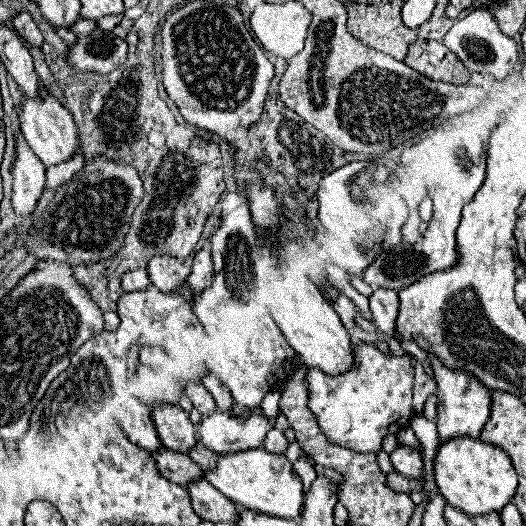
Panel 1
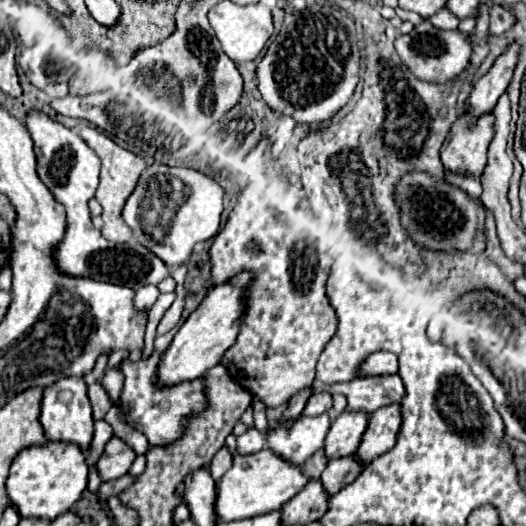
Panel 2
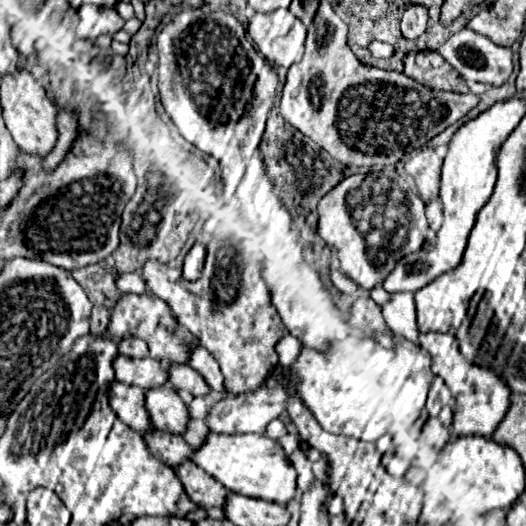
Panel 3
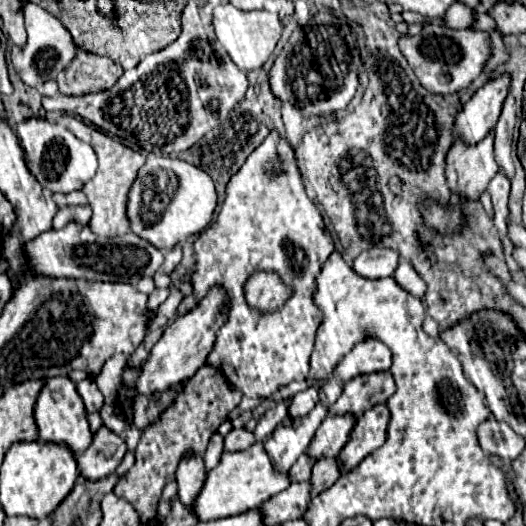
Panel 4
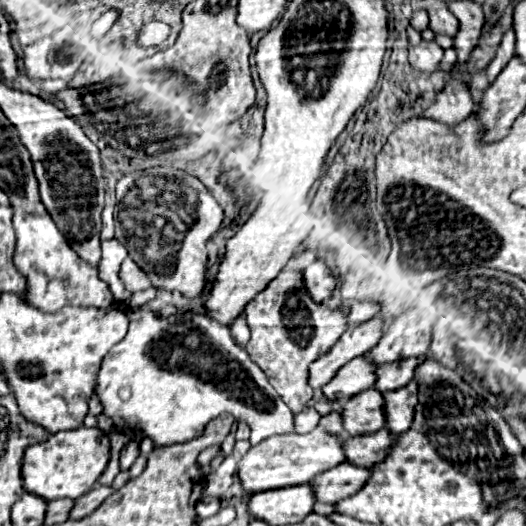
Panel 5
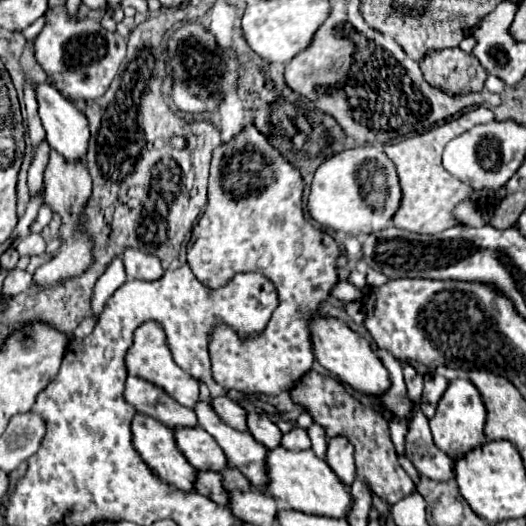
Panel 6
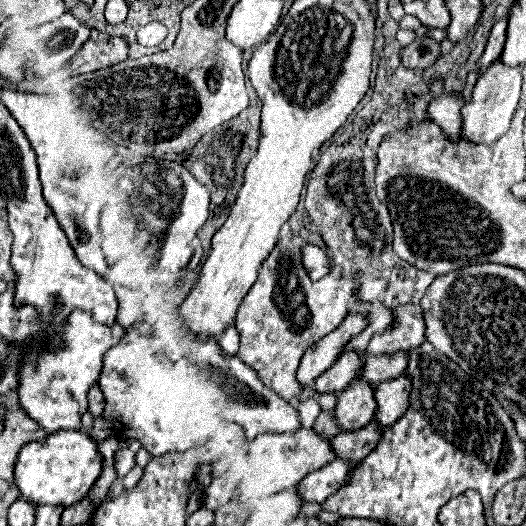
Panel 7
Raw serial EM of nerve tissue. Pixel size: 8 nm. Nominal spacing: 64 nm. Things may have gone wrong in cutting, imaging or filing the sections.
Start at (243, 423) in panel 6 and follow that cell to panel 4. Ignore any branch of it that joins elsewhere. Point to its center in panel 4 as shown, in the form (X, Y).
(305, 401)

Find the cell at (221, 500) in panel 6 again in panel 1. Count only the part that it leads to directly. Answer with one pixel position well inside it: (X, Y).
(177, 468)

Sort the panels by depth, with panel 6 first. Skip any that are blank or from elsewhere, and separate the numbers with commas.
6, 4, 2, 1, 3, 7, 5

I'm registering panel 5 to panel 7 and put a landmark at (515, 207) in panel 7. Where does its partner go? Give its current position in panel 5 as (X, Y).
(510, 214)

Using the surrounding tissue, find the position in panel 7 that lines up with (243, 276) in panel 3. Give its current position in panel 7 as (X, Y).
(272, 277)

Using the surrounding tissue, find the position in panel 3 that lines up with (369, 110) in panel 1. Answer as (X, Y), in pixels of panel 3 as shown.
(369, 122)

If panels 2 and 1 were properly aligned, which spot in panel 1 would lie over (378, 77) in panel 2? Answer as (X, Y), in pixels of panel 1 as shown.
(147, 77)

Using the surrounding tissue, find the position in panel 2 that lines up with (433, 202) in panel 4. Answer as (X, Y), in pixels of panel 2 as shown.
(426, 197)

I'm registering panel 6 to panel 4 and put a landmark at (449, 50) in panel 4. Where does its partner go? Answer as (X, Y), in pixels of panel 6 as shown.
(82, 49)

